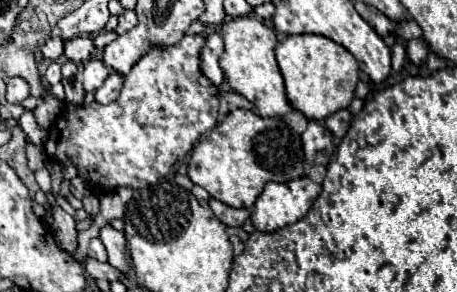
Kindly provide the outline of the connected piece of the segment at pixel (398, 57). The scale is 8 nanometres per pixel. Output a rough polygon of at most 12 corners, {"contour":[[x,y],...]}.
{"contour":[[397,42],[391,48],[392,69],[399,72],[406,60],[405,49]]}

